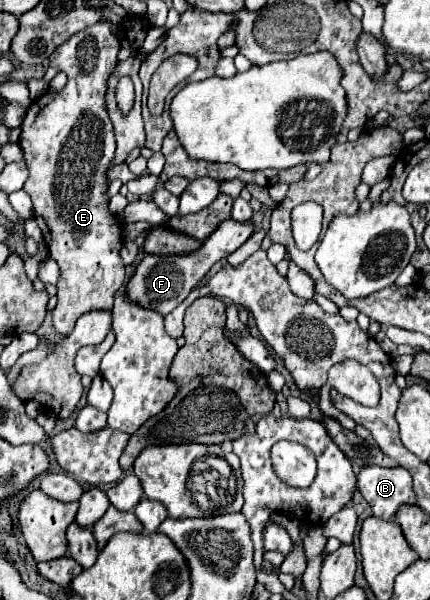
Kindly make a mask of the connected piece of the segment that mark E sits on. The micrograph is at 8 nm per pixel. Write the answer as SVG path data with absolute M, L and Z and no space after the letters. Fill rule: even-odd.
M97 22L95 26L71 36L65 44L61 44L49 58L49 66L59 68L59 72L67 74L67 86L59 94L45 94L37 98L25 114L21 124L19 146L23 148L23 156L27 162L29 178L23 190L33 200L33 214L43 230L43 240L47 244L47 252L53 260L57 260L61 268L61 280L57 282L57 306L53 310L53 326L61 334L69 334L77 322L77 318L89 310L109 310L113 308L115 292L125 282L125 266L119 258L121 250L121 222L107 208L107 182L105 172L111 166L115 154L115 132L113 122L109 120L105 106L107 78L117 66L119 40L111 34L107 22Z

